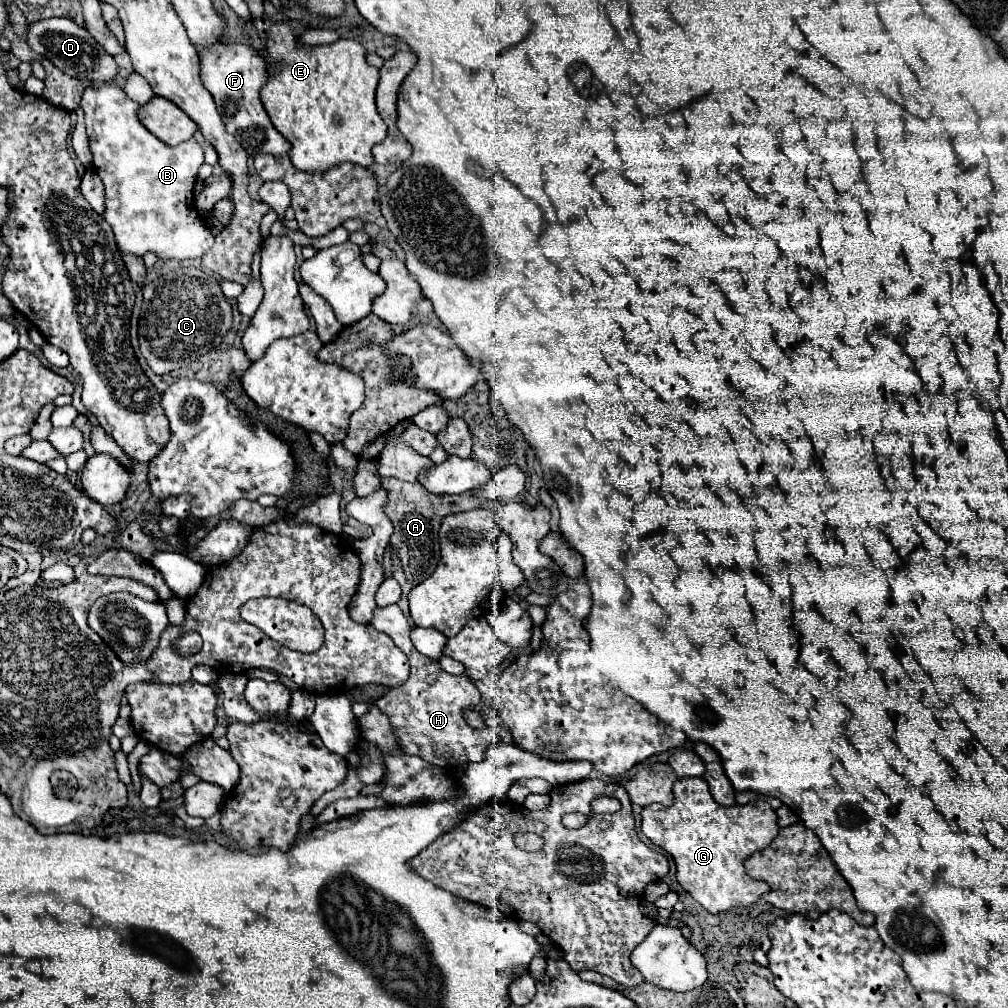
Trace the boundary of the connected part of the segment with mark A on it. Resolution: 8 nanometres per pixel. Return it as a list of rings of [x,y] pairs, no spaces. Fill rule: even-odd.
[[[384,478],[382,488],[388,492],[388,502],[386,502],[386,516],[394,524],[394,532],[390,536],[390,544],[398,548],[400,552],[400,562],[402,570],[412,586],[418,586],[422,580],[426,580],[438,566],[440,562],[440,544],[438,544],[438,528],[444,516],[454,512],[464,512],[470,508],[480,506],[478,500],[470,500],[466,504],[464,496],[434,496],[426,492],[418,482],[404,482],[398,478]]]

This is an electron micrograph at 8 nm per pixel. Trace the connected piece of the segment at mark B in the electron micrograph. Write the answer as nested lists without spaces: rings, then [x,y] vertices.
[[[102,84],[98,88],[92,86],[84,90],[80,108],[84,110],[84,126],[90,140],[94,168],[104,182],[104,218],[112,226],[120,252],[134,256],[154,252],[160,260],[192,260],[210,250],[214,234],[194,208],[194,184],[198,168],[204,164],[204,148],[194,138],[182,142],[180,146],[166,146],[162,140],[152,136],[136,116],[138,104],[116,84]]]

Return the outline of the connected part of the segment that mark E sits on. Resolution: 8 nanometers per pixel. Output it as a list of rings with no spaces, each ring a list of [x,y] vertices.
[[[274,24],[268,34],[268,70],[270,80],[262,88],[264,108],[276,126],[276,130],[292,144],[288,156],[292,164],[302,172],[326,172],[342,162],[354,162],[368,168],[372,158],[372,146],[386,138],[386,124],[378,116],[374,92],[378,84],[378,68],[368,66],[366,50],[356,40],[336,40],[328,46],[304,48],[288,24]]]

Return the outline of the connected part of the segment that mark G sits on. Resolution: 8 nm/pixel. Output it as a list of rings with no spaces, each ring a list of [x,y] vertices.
[[[680,778],[674,784],[674,804],[670,808],[664,808],[660,804],[646,806],[642,810],[642,832],[644,836],[656,844],[658,848],[672,854],[676,862],[676,878],[680,886],[696,900],[700,902],[710,914],[718,914],[736,906],[750,906],[754,904],[764,892],[768,892],[768,884],[762,880],[754,880],[744,870],[744,860],[754,854],[756,850],[766,848],[776,834],[778,834],[778,816],[772,810],[772,806],[766,800],[748,802],[744,806],[720,806],[714,802],[714,798],[708,792],[708,784],[704,778]]]

